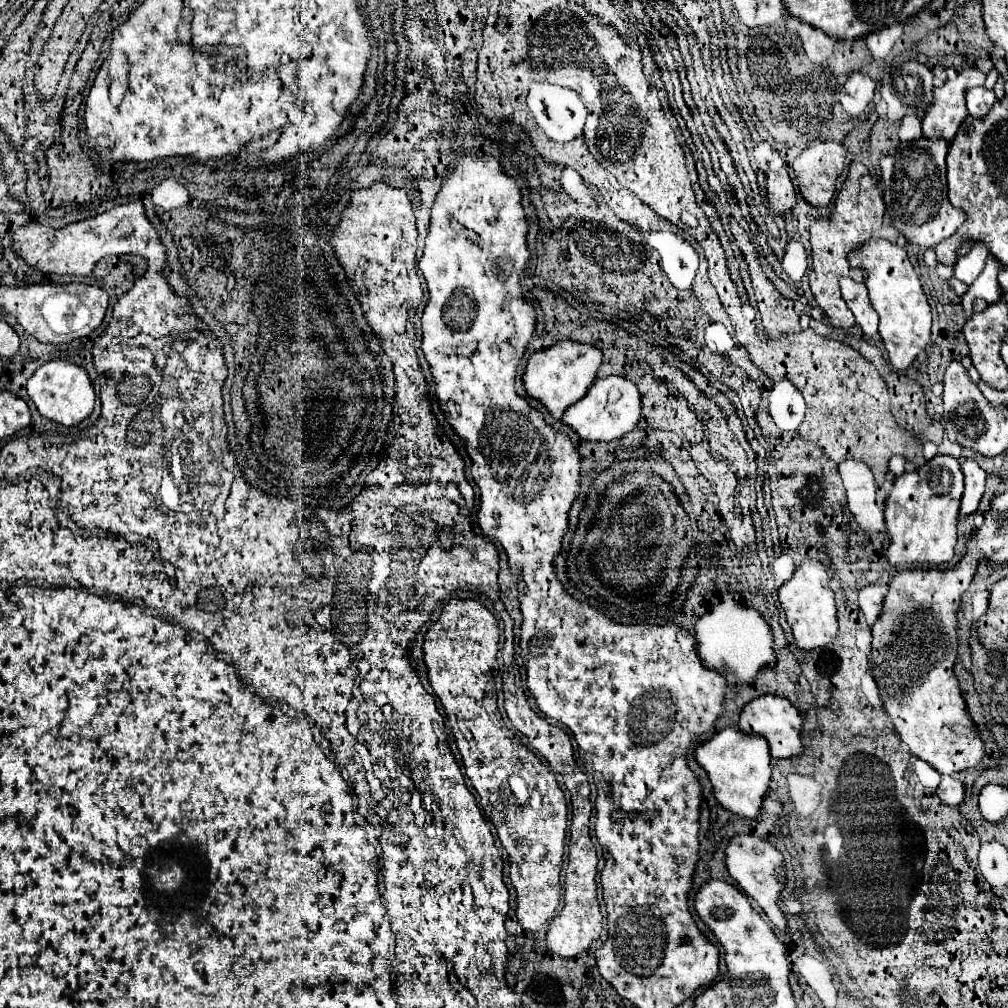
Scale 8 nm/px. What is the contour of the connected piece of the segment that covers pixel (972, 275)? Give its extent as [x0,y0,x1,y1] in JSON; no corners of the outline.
[954,243,988,285]

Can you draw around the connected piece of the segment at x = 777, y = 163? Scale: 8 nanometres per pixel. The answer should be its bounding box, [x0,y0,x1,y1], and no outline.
[768,151,796,213]

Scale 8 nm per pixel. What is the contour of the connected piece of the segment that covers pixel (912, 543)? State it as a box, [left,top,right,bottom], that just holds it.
[884,455,964,563]

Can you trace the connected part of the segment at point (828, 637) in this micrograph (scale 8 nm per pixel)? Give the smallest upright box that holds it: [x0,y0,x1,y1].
[778,559,838,649]

